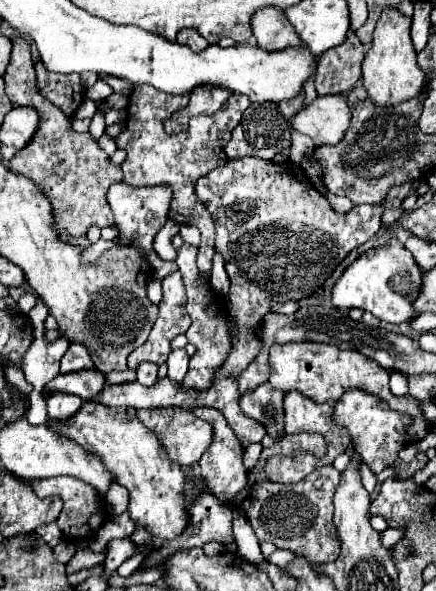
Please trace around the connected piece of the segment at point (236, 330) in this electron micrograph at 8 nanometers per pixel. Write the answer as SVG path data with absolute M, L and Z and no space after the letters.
M245 156L245 158L237 158L237 160L229 160L227 164L211 170L209 174L205 174L203 178L197 180L195 184L195 192L199 196L199 200L207 206L207 210L213 214L215 226L217 226L217 236L215 236L215 250L223 256L225 260L225 270L231 282L231 290L227 296L227 314L231 318L231 352L225 360L225 364L219 368L219 372L215 372L213 384L209 390L205 392L195 392L191 388L185 388L183 384L175 384L171 382L167 376L163 380L159 380L153 386L141 386L139 382L131 382L131 384L115 384L111 388L107 388L107 392L103 392L103 396L97 396L95 400L99 400L101 404L119 408L119 406L127 406L127 408L155 408L155 406L179 406L179 408L215 408L219 410L227 422L231 424L231 430L235 432L235 436L239 438L239 442L243 444L243 448L247 448L253 442L261 442L261 438L267 434L265 428L243 414L243 410L239 408L239 386L237 386L237 378L239 374L251 364L251 360L259 354L261 350L261 340L259 340L259 328L263 324L263 316L271 312L271 302L287 302L287 300L303 300L309 298L311 294L315 294L323 282L331 276L331 272L339 266L339 262L345 260L345 256L357 248L359 244L367 242L369 238L373 238L377 234L377 230L381 228L381 216L387 208L393 208L393 204L401 204L407 196L407 192L411 188L415 188L417 184L403 184L403 188L391 188L391 196L387 198L387 204L383 204L383 208L359 208L355 206L349 214L337 214L329 200L325 196L321 196L315 186L309 182L307 188L307 174L303 172L303 168L299 168L293 162L271 162L271 160L261 160L255 156Z

